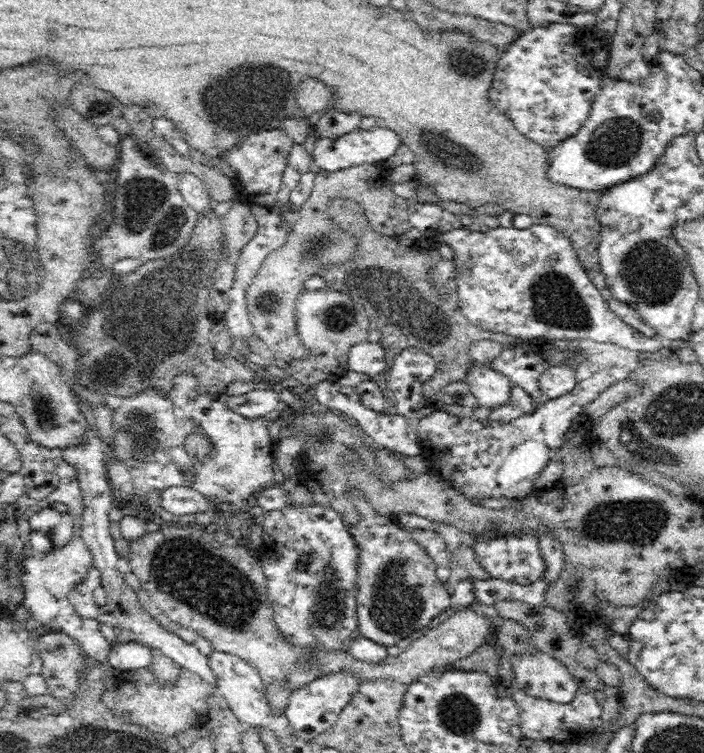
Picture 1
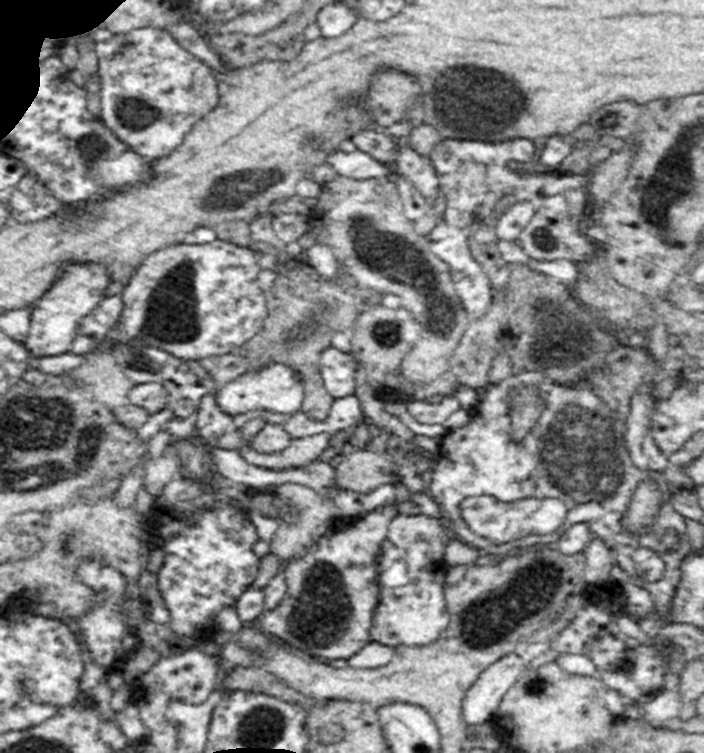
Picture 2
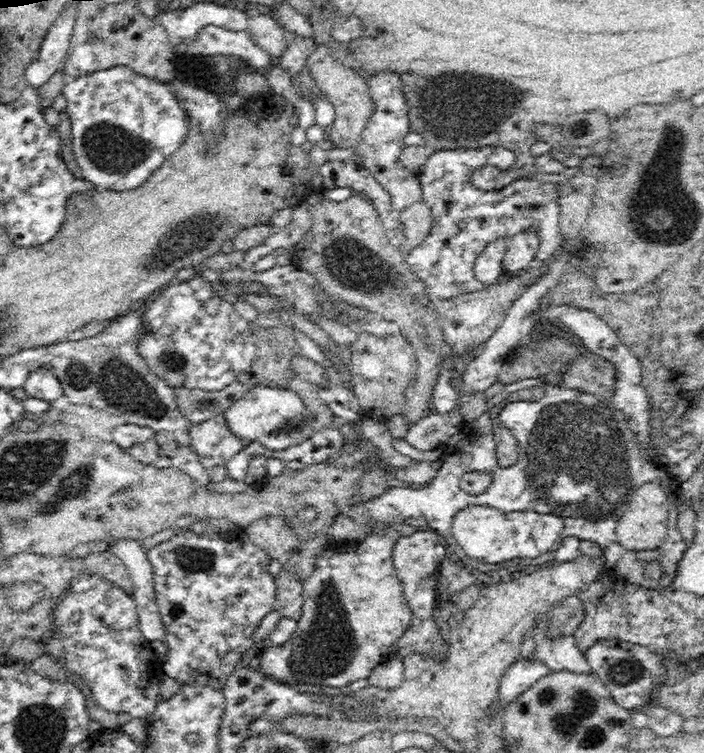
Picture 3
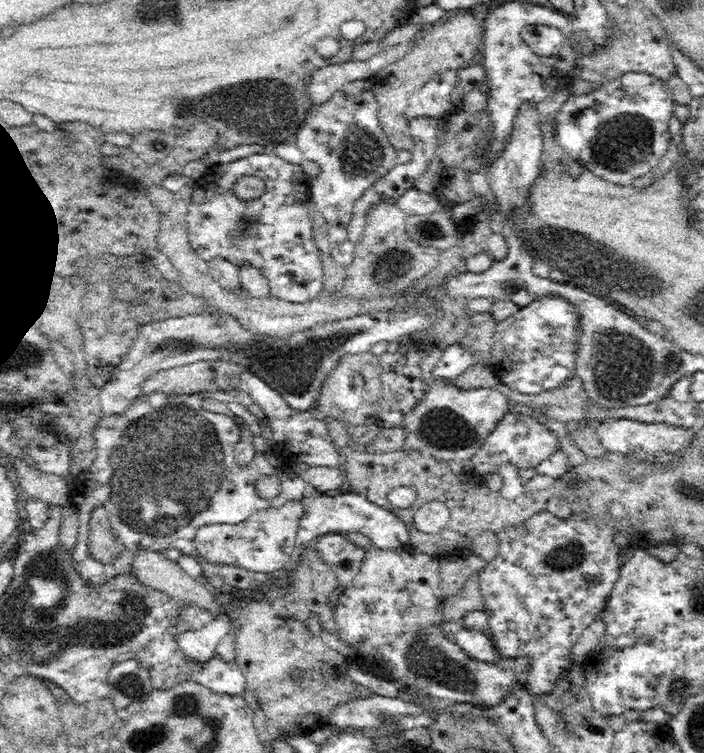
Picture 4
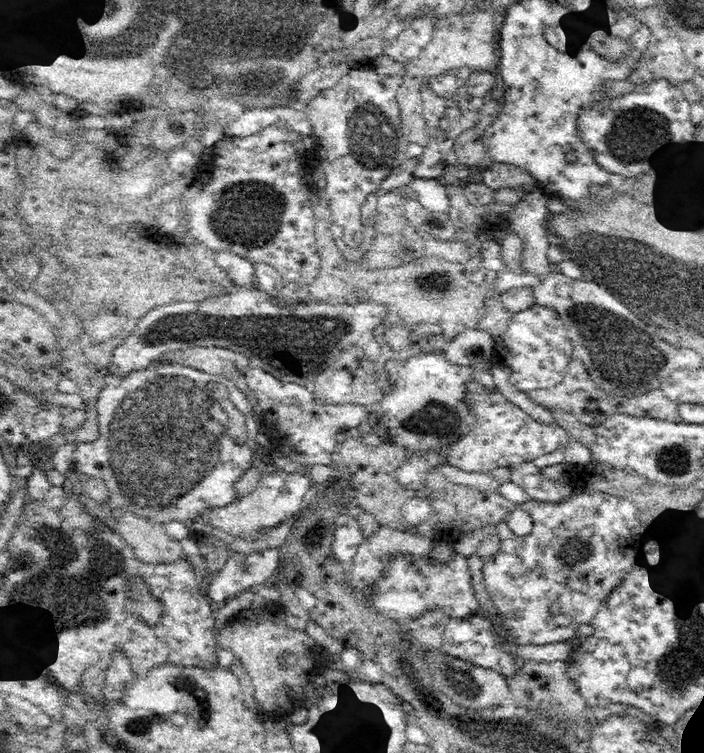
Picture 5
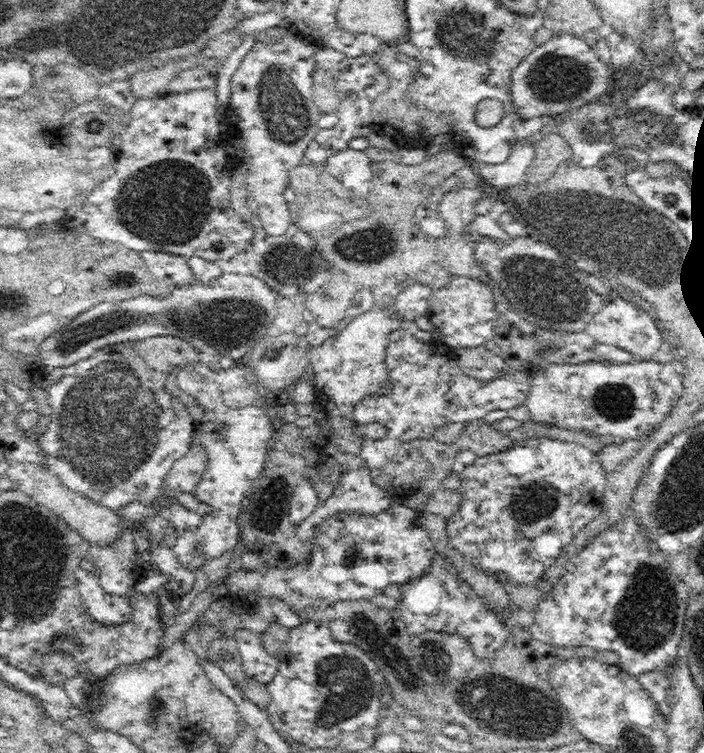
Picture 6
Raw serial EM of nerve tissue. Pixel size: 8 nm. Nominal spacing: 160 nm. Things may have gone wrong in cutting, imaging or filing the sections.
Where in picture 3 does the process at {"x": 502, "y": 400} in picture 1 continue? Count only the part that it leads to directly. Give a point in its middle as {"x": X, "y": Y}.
{"x": 275, "y": 418}

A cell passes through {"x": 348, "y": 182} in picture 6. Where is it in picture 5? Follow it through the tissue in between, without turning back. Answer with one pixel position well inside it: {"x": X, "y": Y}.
{"x": 431, "y": 193}

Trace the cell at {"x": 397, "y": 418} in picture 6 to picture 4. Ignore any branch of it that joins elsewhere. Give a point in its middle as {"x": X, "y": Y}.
{"x": 519, "y": 440}

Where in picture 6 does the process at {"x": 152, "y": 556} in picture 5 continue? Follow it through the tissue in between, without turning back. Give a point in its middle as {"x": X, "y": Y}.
{"x": 100, "y": 526}

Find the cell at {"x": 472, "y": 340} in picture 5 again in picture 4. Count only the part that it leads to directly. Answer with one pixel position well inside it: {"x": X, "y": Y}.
{"x": 456, "y": 360}

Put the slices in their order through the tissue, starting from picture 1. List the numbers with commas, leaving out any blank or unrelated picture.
1, 2, 3, 4, 5, 6

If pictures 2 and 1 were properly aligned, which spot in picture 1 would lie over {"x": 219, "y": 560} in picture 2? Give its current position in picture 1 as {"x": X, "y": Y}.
{"x": 500, "y": 545}

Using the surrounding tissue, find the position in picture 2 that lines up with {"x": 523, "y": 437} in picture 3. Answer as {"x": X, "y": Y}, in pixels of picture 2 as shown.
{"x": 525, "y": 425}

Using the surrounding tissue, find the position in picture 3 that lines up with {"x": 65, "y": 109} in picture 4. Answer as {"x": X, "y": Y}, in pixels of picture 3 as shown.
{"x": 665, "y": 93}

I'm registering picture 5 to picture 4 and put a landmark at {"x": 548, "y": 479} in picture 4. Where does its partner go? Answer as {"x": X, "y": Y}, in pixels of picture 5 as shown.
{"x": 543, "y": 472}

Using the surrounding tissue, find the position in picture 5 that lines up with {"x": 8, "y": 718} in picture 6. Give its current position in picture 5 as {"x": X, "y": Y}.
{"x": 41, "y": 715}

